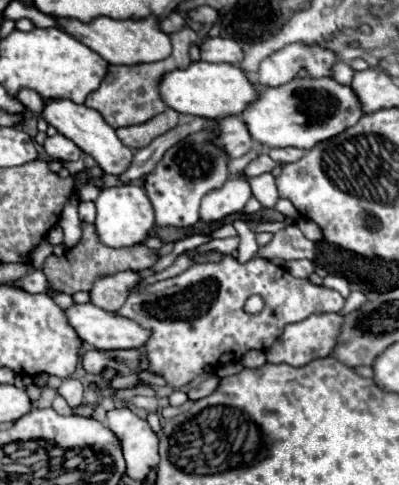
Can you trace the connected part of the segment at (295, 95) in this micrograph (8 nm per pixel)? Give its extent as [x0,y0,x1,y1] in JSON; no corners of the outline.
[241,78,361,150]

